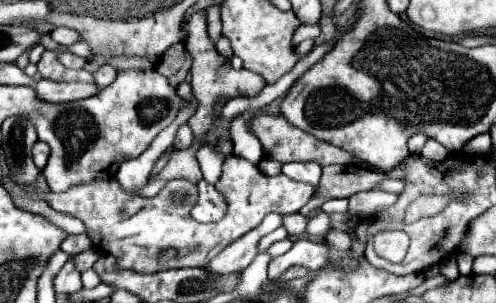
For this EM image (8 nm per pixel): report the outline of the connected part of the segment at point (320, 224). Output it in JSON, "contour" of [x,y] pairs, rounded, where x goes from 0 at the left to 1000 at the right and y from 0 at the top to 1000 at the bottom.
{"contour":[[[649,693],[637,700],[637,713],[621,719],[621,746],[617,746],[617,766],[621,772],[657,772],[665,759],[665,733],[661,733],[661,706],[653,706]]]}

